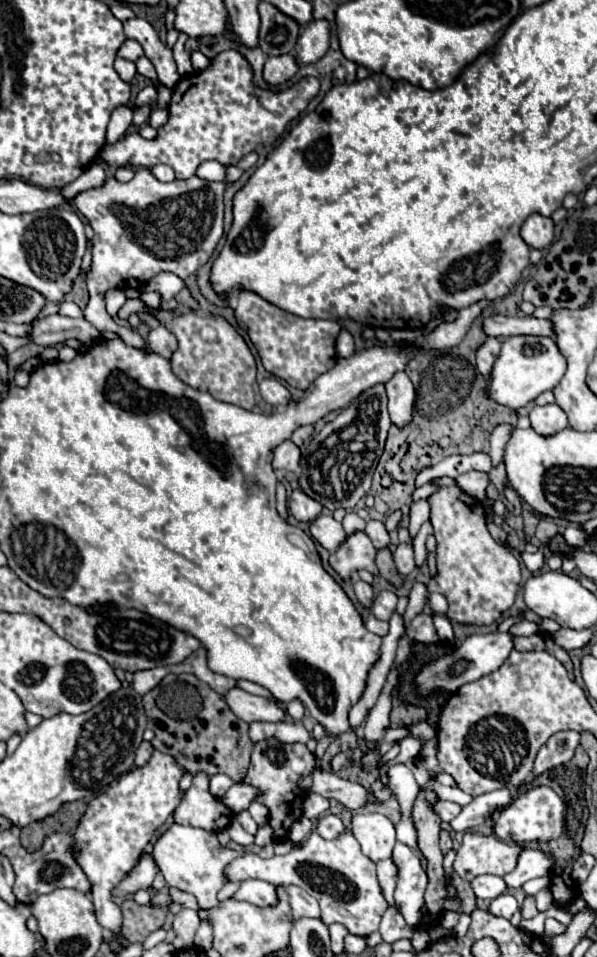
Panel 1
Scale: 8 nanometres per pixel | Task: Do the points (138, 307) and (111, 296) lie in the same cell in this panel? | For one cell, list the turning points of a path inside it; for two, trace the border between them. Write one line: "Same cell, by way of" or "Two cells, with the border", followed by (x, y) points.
Two cells, with the border (116, 318), (119, 309), (125, 304), (125, 301), (128, 301), (128, 298)

